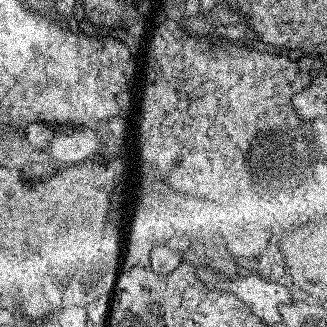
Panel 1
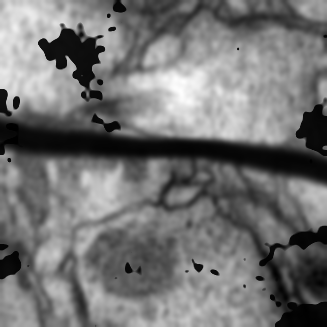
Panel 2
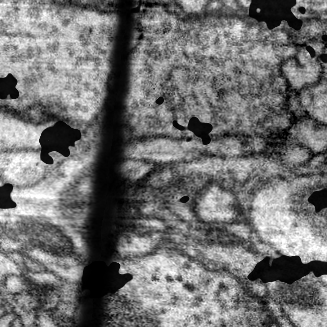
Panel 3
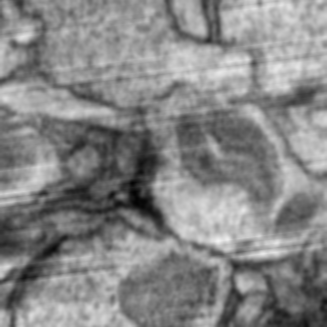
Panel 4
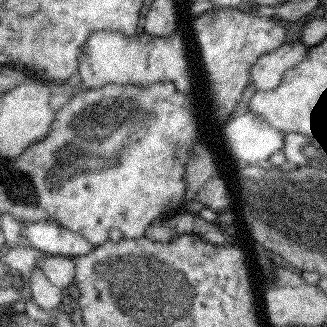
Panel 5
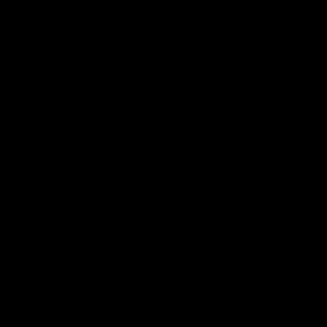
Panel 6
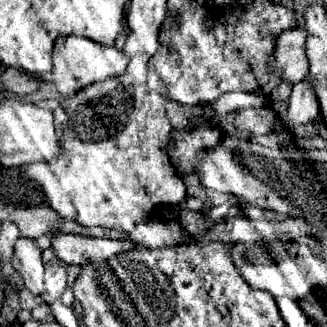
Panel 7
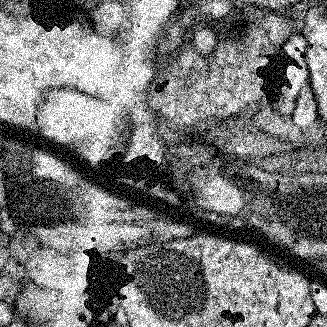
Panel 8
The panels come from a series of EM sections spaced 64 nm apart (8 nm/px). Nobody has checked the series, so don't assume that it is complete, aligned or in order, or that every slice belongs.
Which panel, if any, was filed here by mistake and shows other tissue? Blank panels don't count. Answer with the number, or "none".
none

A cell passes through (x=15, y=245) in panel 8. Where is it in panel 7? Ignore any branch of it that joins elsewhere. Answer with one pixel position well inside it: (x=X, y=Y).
(x=9, y=235)

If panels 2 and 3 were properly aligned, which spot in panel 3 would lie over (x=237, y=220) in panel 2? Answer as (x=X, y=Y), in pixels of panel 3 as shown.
(x=214, y=268)

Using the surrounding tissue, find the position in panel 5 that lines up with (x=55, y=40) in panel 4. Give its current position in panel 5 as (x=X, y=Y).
(x=237, y=80)

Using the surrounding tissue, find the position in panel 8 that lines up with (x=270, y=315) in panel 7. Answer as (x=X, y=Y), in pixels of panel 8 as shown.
(x=299, y=301)

